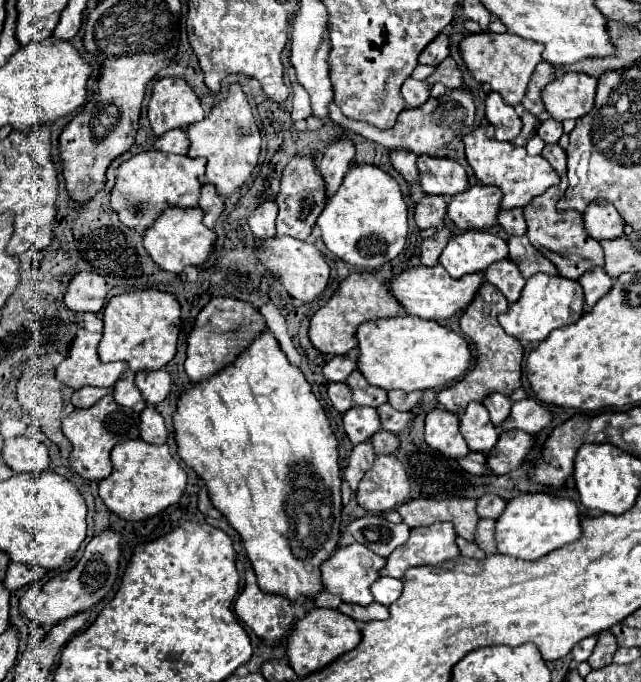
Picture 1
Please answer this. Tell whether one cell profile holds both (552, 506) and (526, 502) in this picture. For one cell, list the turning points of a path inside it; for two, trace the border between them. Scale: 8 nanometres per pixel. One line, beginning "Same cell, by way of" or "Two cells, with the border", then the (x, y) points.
Same cell, by way of (537, 499)

